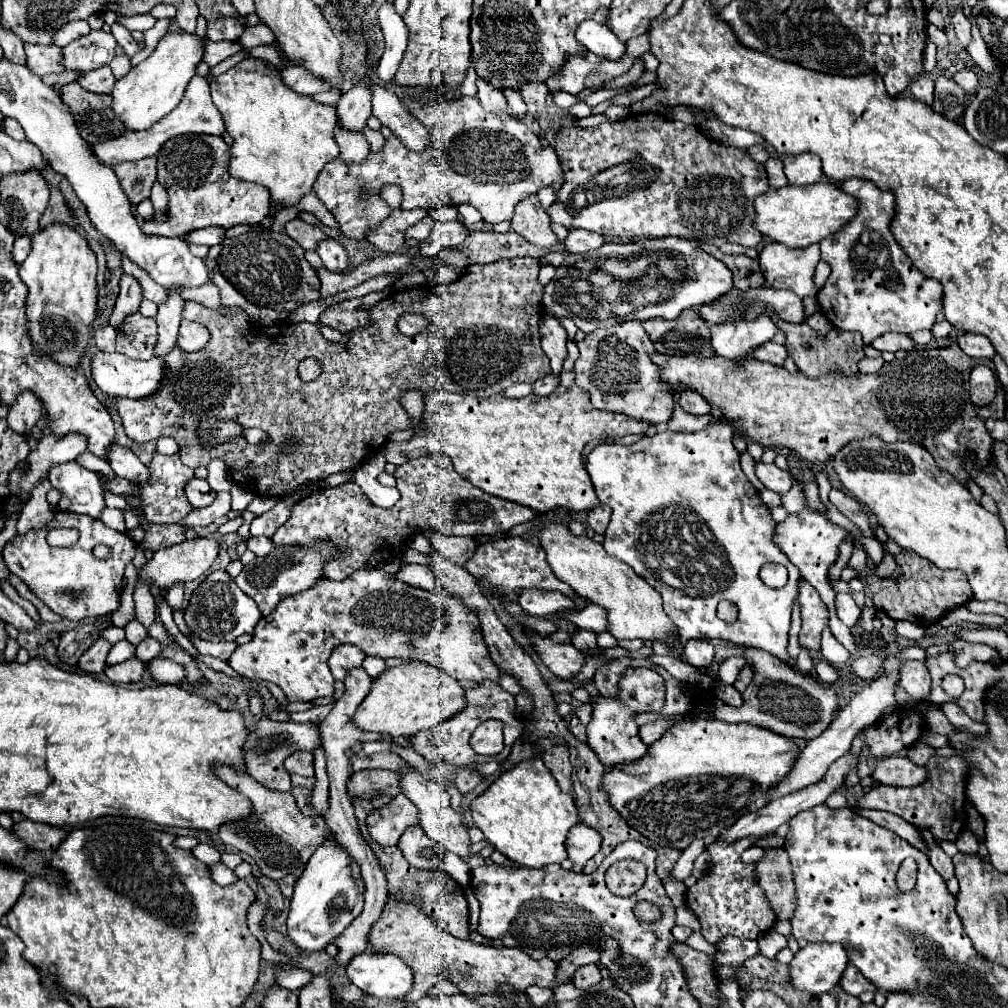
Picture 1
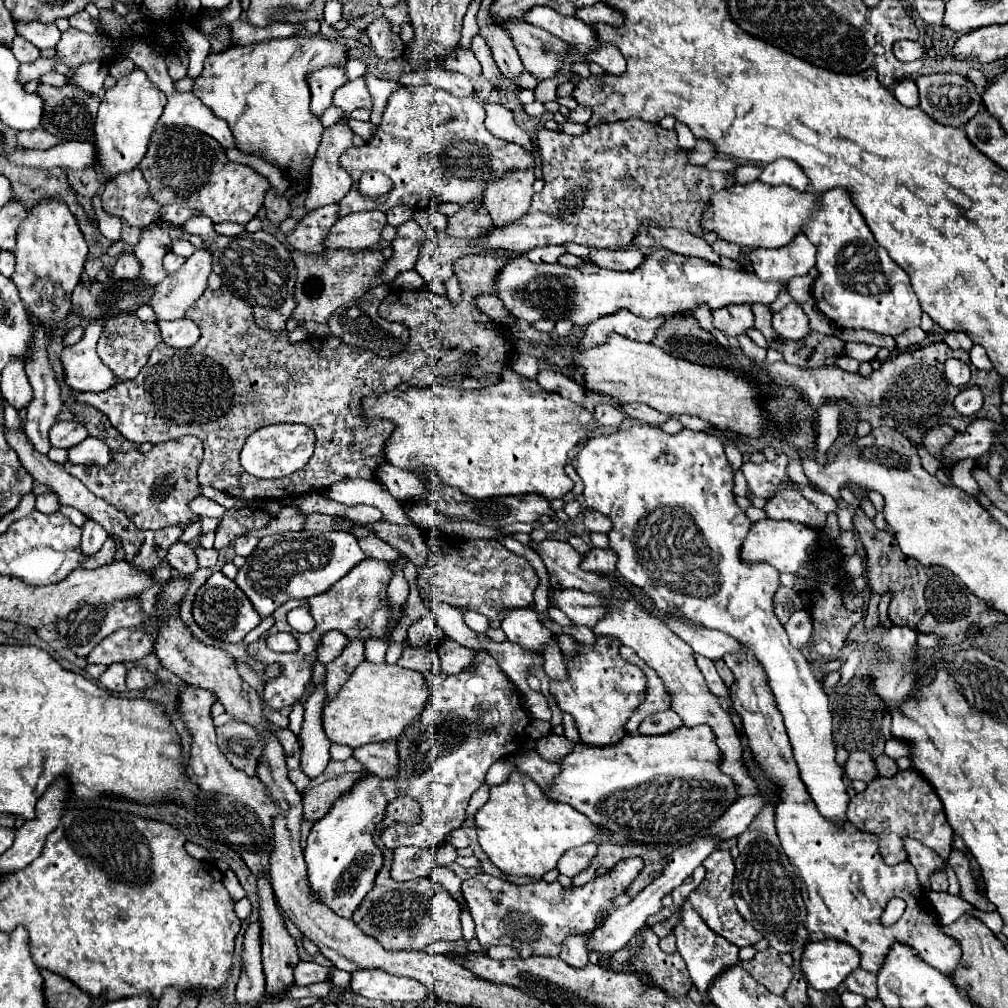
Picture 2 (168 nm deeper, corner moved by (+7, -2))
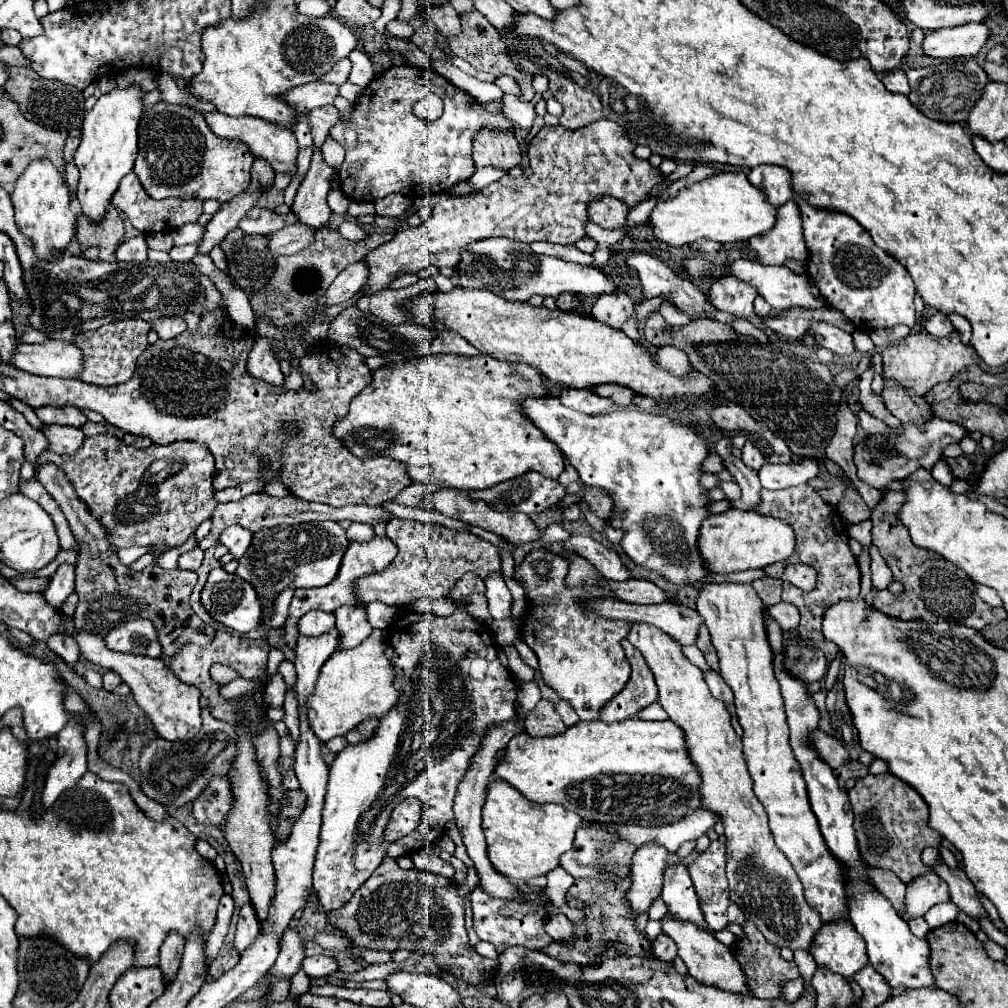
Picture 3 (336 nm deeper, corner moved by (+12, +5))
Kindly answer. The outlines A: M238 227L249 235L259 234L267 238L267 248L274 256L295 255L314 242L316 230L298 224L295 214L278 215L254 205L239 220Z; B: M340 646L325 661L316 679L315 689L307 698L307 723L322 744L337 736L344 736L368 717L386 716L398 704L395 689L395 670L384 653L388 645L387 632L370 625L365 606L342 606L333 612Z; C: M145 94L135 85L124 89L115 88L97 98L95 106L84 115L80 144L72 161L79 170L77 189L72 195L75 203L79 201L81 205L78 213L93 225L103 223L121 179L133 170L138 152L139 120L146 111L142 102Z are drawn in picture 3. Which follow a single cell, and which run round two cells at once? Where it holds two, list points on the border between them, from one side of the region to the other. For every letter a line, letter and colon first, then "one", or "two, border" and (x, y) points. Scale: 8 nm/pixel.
A: two, border (297, 224), (287, 224), (266, 236)
B: two, border (373, 628), (369, 636), (353, 647), (337, 649)
C: one

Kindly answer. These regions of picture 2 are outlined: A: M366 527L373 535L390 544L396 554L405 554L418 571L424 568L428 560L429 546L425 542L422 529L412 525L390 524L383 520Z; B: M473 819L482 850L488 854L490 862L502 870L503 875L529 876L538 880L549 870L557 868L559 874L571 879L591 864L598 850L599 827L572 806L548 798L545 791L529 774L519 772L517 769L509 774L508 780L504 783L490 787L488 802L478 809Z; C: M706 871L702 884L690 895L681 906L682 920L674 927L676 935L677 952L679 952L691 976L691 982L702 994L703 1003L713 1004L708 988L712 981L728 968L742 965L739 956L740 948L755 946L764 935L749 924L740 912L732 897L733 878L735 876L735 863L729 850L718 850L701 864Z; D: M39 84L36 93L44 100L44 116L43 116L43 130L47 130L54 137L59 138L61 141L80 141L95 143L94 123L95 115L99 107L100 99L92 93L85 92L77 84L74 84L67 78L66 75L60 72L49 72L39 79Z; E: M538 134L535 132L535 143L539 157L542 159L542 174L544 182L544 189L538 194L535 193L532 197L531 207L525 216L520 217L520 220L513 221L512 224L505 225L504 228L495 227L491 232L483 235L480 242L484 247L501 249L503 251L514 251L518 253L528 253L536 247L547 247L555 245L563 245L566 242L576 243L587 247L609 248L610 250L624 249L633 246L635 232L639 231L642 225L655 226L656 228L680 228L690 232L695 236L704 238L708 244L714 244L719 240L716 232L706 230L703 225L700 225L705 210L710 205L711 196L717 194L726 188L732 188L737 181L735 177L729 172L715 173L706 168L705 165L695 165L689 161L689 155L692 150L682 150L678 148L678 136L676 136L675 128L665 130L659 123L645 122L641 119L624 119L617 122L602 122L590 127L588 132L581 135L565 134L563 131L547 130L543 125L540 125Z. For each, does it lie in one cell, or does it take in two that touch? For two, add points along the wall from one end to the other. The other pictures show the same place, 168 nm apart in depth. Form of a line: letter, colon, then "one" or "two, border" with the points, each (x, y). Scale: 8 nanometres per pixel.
A: one
B: two, border (596, 843), (586, 842), (568, 849), (557, 860), (557, 867)
C: two, border (687, 899), (691, 907), (709, 927), (740, 947)
D: two, border (70, 82), (60, 86), (41, 83)
E: one

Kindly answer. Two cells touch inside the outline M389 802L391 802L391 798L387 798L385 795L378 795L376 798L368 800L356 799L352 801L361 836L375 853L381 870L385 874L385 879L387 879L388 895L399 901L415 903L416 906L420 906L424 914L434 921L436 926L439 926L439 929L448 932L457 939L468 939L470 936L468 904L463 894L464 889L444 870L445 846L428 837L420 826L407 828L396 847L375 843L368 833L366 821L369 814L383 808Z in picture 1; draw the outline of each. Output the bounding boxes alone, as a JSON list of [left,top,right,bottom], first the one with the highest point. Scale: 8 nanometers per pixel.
[[352,796,470,939],[396,826,445,871]]

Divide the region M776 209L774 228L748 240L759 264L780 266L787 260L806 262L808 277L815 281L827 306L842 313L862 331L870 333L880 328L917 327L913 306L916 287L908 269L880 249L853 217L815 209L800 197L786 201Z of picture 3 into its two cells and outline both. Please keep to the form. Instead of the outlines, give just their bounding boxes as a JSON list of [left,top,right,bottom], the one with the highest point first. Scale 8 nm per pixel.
[[795,198,918,333],[748,200,808,266]]

